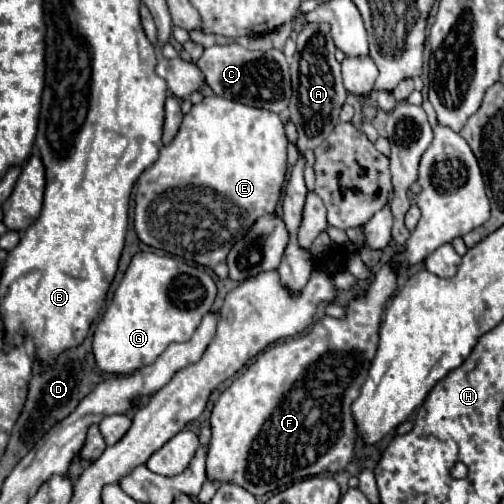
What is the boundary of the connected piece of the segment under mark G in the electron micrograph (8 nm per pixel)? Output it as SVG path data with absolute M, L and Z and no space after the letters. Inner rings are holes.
M138 252L96 326L92 344L96 362L100 362L104 372L118 376L152 364L168 344L192 338L202 316L212 308L214 298L216 284L204 268L190 266L172 256Z

